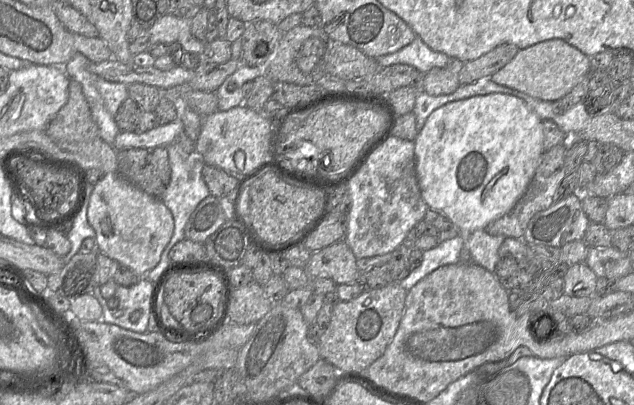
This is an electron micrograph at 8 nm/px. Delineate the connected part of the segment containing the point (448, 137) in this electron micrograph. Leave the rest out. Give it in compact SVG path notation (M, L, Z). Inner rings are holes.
M490 93L490 94L485 94L485 95L476 95L476 96L465 98L465 99L448 102L448 103L442 105L441 107L435 109L428 116L422 129L416 135L416 137L414 139L414 145L415 145L415 149L414 149L415 171L416 171L417 182L419 185L421 196L429 208L446 215L450 219L452 224L458 228L458 235L463 237L463 247L464 247L464 242L466 241L467 237L473 231L478 230L478 229L484 229L492 220L494 220L495 218L508 212L516 204L516 202L523 195L523 193L526 191L528 185L530 184L530 182L536 172L537 167L540 164L542 154L544 152L544 133L543 133L543 128L542 128L542 119L536 113L534 113L522 99L520 99L516 96L513 96L510 94L505 94L505 93Z

